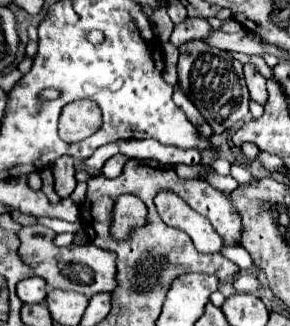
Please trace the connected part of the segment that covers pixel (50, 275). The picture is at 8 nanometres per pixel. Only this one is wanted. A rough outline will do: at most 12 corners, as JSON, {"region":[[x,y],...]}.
{"region":[[22,227],[20,259],[50,289],[86,297],[116,281],[116,257],[52,245],[52,229]]}

